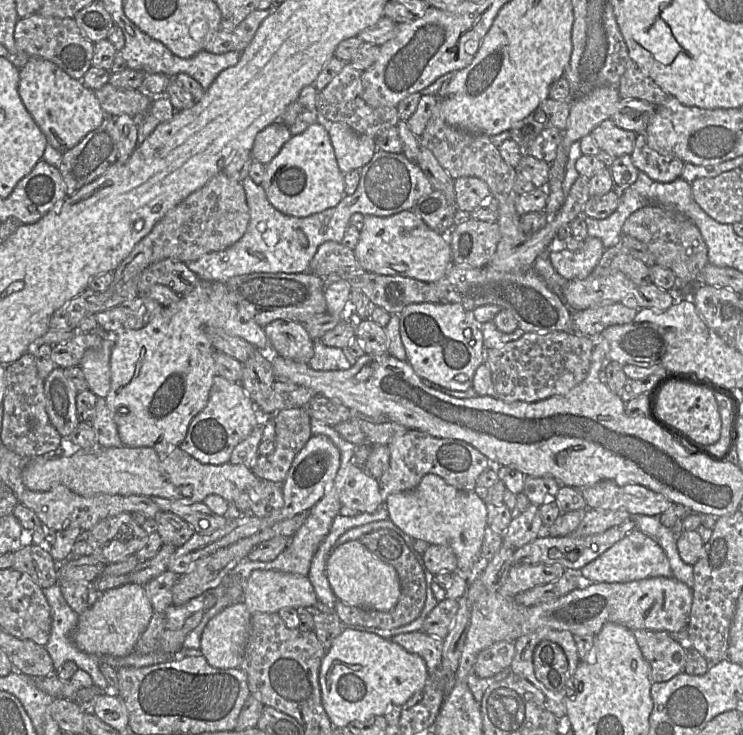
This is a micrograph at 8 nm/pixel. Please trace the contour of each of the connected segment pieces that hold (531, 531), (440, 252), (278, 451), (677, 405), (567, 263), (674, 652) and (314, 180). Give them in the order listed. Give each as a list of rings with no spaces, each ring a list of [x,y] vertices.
[[[530,503],[525,511],[513,516],[502,533],[503,542],[515,550],[542,535],[542,519],[539,506]]]
[[[412,210],[401,211],[387,217],[365,215],[364,225],[360,230],[359,242],[353,251],[362,268],[368,272],[403,276],[426,283],[438,281],[445,275],[447,268],[453,265],[451,247],[447,235],[439,234],[430,229]]]
[[[303,407],[274,415],[275,449],[269,455],[259,455],[252,467],[259,479],[279,485],[285,481],[294,458],[312,436],[310,419]]]
[[[682,381],[671,382],[660,392],[657,413],[666,422],[679,428],[700,443],[712,445],[720,438],[723,426],[720,403],[716,401],[715,394],[707,389]]]
[[[588,236],[583,247],[577,251],[570,251],[566,247],[551,247],[549,258],[562,277],[568,281],[582,280],[593,272],[604,251],[601,239]]]
[[[631,630],[650,665],[652,682],[666,682],[684,672],[686,649],[665,631]]]
[[[317,122],[310,125],[304,132],[293,135],[282,147],[280,152],[266,165],[266,172],[261,183],[269,202],[280,212],[306,217],[336,206],[346,195],[345,174],[340,170],[334,147],[324,124]]]

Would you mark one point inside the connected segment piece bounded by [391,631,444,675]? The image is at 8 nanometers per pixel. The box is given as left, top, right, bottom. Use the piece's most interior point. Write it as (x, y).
(430, 648)

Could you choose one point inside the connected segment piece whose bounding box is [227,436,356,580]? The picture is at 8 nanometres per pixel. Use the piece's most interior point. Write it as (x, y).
(297, 557)

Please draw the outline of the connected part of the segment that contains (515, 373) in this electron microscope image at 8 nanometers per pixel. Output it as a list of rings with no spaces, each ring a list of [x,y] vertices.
[[[553,331],[524,333],[519,339],[508,342],[502,347],[485,349],[485,363],[491,373],[493,396],[505,401],[535,402],[565,394],[587,377],[594,346],[593,337]]]

